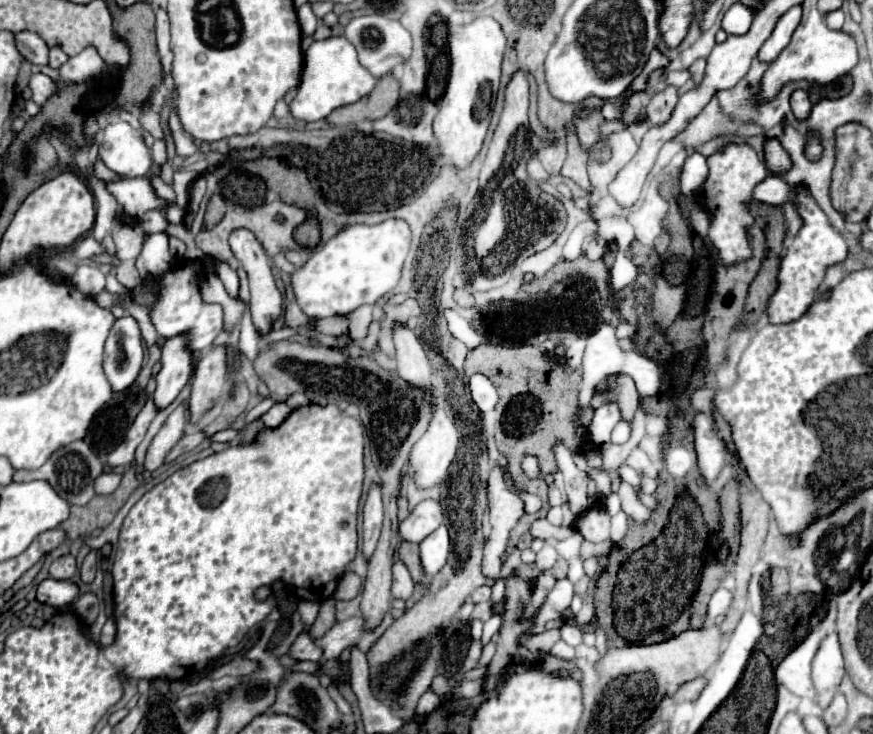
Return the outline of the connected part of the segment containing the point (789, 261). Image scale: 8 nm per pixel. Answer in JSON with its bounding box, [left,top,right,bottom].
[755,175,849,325]

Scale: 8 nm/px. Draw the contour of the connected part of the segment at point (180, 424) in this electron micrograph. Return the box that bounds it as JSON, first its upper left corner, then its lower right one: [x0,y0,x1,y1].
[145,405,187,471]

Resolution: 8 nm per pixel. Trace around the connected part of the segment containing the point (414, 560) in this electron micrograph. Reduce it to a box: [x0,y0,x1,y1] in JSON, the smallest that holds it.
[399,541,423,581]

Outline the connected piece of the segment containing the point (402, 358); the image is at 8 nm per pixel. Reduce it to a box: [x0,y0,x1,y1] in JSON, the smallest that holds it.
[393,323,433,393]

